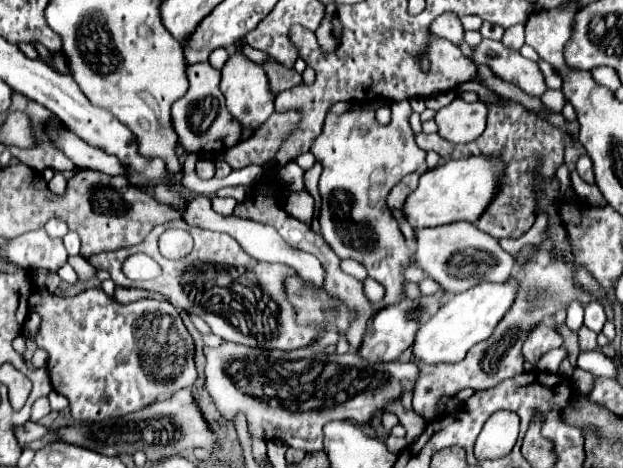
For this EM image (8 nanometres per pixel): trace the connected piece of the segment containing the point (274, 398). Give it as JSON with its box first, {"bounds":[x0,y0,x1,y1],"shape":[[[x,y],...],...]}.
{"bounds":[204,341,418,451],"shape":[[[222,341],[218,347],[204,347],[204,389],[224,419],[234,423],[238,413],[246,415],[248,435],[280,439],[302,451],[322,449],[322,427],[330,421],[352,421],[366,425],[386,403],[402,395],[400,381],[418,377],[414,361],[368,363],[358,353],[326,355],[320,351],[266,351]]]}

